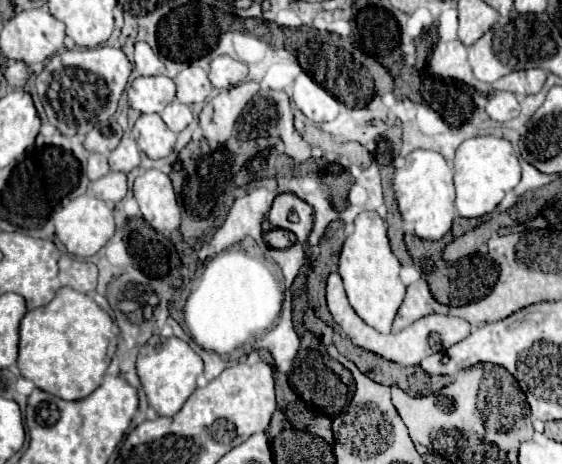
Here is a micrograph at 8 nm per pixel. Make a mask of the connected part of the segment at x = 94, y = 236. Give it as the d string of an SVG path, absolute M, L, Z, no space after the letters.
M83 194L79 198L73 198L67 206L55 210L53 222L55 222L55 236L65 244L69 254L79 258L97 254L107 244L107 240L115 234L113 208L107 202L95 198L93 194Z

